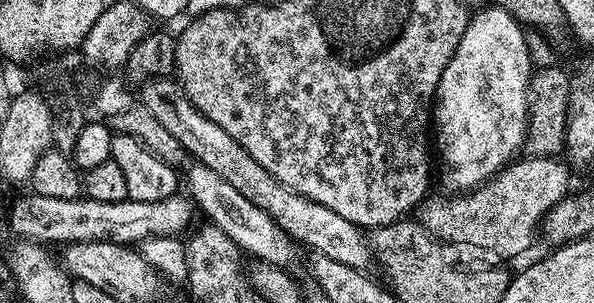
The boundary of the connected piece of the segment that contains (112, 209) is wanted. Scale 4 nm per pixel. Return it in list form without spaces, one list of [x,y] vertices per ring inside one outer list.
[[[175,194],[168,198],[160,198],[160,202],[96,202],[79,198],[44,198],[31,195],[26,204],[26,212],[18,216],[18,228],[25,239],[30,242],[50,244],[83,244],[99,240],[113,244],[138,246],[143,240],[160,239],[162,237],[181,237],[182,231],[190,224],[196,214],[191,197],[186,194]]]

